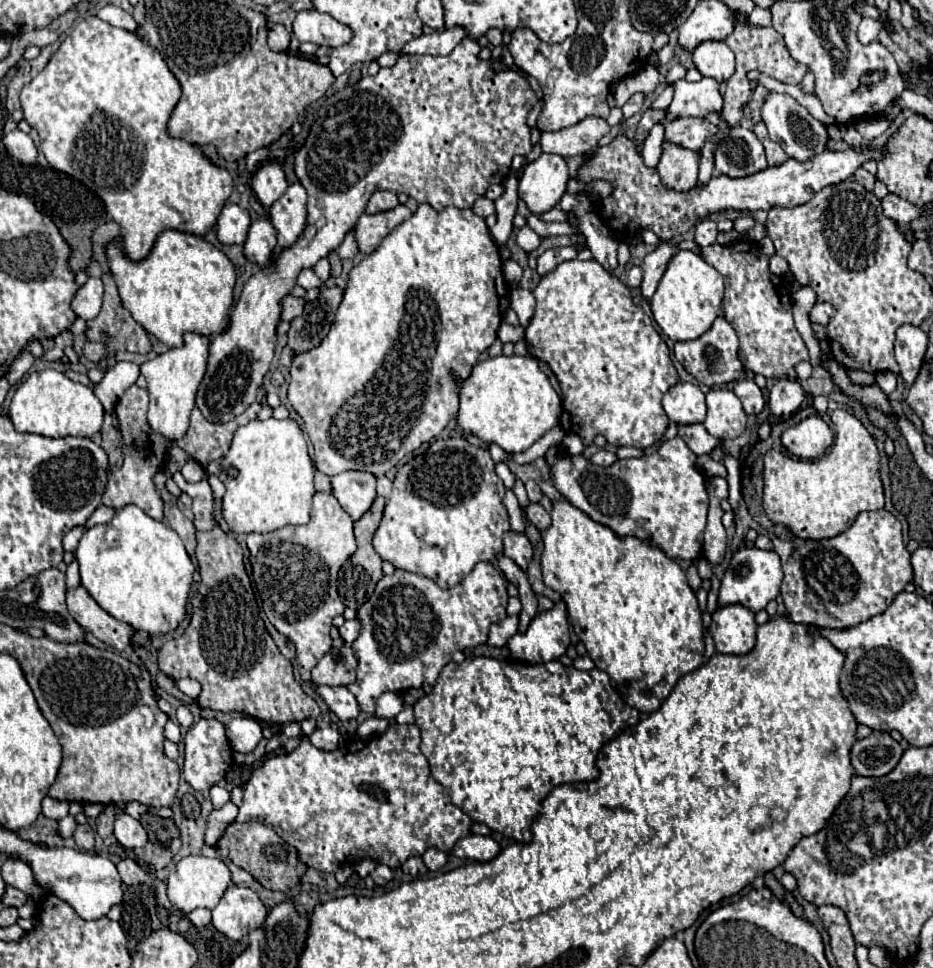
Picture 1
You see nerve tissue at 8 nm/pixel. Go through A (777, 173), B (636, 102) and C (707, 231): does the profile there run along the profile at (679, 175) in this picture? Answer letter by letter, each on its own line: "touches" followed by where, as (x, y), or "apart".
A: touches (669, 186)
B: apart
C: apart

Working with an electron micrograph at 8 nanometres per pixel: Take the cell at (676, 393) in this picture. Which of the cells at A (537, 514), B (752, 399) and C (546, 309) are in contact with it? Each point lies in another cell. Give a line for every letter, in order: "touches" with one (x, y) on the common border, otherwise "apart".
A: apart
B: apart
C: touches (662, 403)

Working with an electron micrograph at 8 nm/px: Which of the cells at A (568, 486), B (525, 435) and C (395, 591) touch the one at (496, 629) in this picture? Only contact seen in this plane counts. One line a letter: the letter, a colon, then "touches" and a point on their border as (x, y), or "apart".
A: apart
B: apart
C: touches (490, 625)

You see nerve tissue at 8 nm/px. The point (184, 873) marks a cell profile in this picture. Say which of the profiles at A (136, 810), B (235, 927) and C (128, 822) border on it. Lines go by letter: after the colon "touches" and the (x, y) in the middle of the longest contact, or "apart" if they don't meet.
A: apart
B: touches (222, 896)
C: apart

